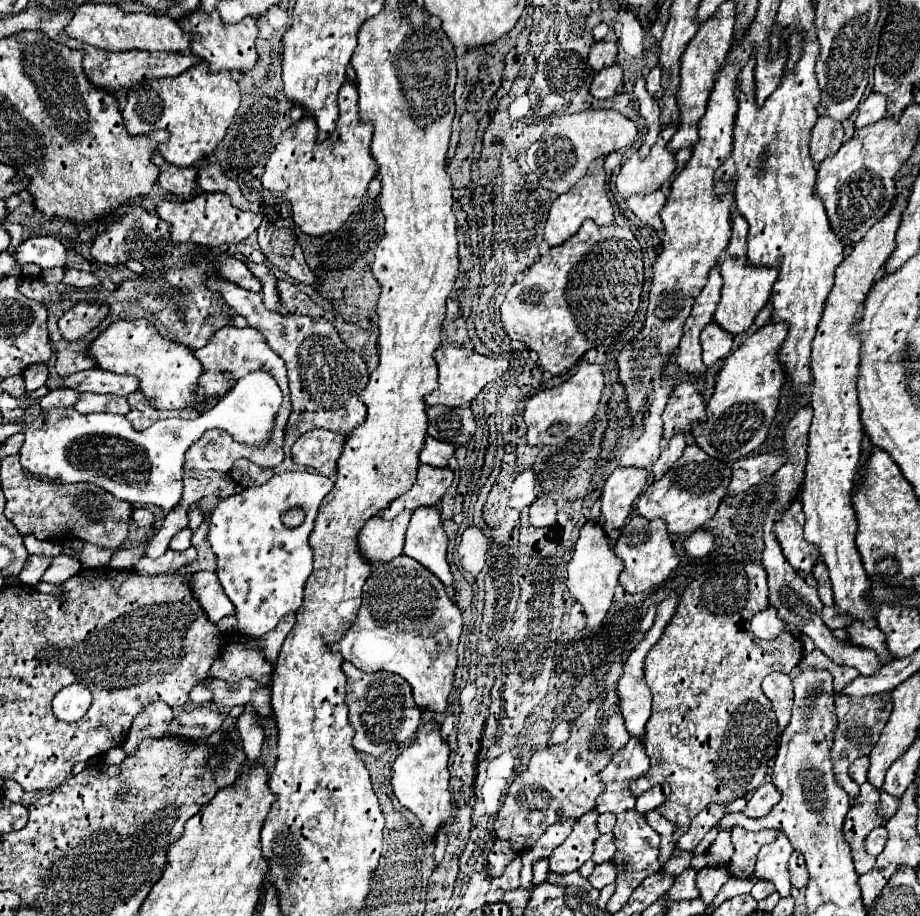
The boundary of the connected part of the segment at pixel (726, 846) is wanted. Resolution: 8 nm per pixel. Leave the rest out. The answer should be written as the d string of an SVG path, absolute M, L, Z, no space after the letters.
M719 830L719 836L717 840L709 846L707 850L707 862L713 866L713 864L721 864L721 866L727 866L729 864L729 858L733 854L733 846L731 846L731 840L729 840L729 830Z

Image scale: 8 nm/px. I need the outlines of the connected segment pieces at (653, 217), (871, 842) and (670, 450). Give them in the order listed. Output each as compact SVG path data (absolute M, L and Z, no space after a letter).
M655 190L651 194L633 194L631 198L627 198L627 206L631 208L631 212L647 226L661 230L661 206L665 204L665 194L663 190Z
M881 826L881 828L875 828L875 830L871 830L871 834L865 838L865 850L867 850L871 856L877 856L879 850L883 850L885 840L887 840L887 830L885 830L883 826Z
M675 434L675 438L661 438L661 456L653 464L655 480L659 480L671 468L671 464L681 458L685 446L687 446L687 440L683 438L683 434Z

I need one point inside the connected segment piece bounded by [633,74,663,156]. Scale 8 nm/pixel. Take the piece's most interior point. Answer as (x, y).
(650, 108)

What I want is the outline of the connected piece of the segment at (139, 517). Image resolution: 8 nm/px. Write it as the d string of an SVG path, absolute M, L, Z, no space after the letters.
M135 508L131 518L133 518L135 526L143 526L143 528L149 528L155 524L155 514L149 508Z

